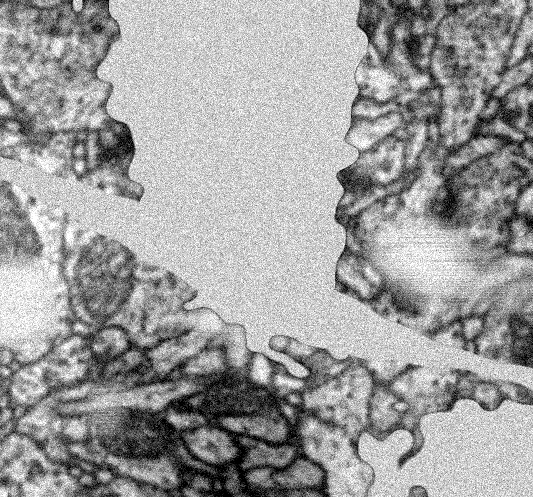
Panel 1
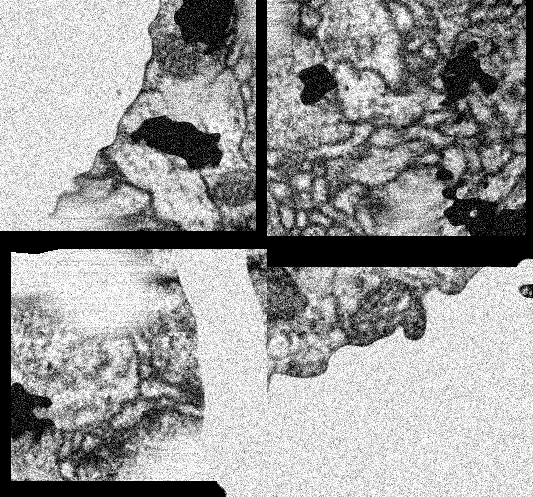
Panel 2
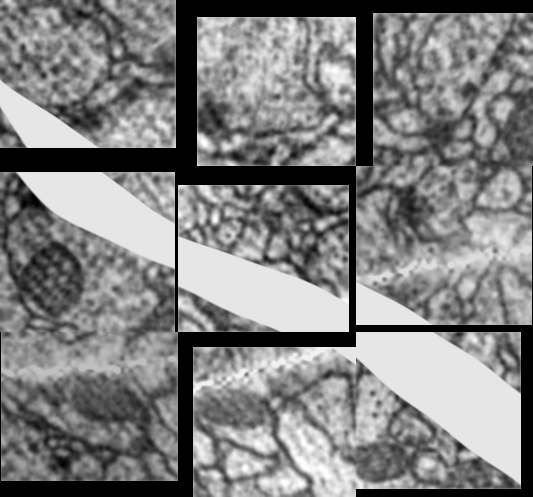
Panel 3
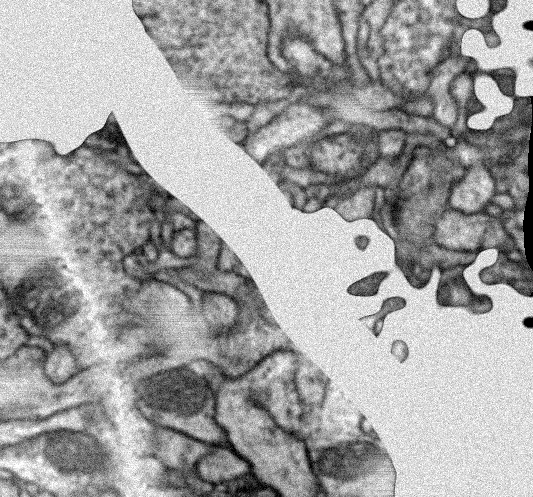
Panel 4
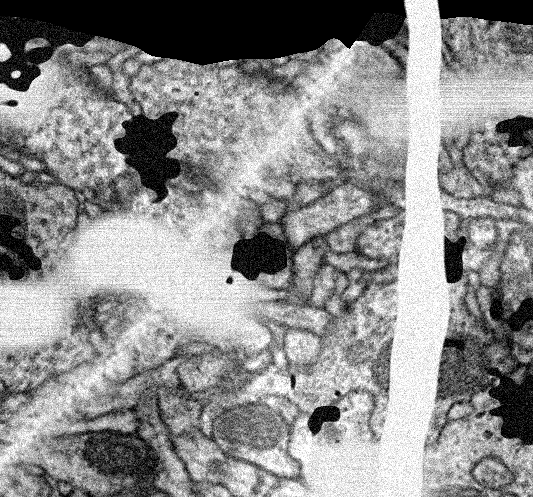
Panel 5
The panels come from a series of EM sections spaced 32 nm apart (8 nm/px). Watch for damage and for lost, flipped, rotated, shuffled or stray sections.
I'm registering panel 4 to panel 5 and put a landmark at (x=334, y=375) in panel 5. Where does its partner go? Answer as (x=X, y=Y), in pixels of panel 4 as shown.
(x=254, y=334)

